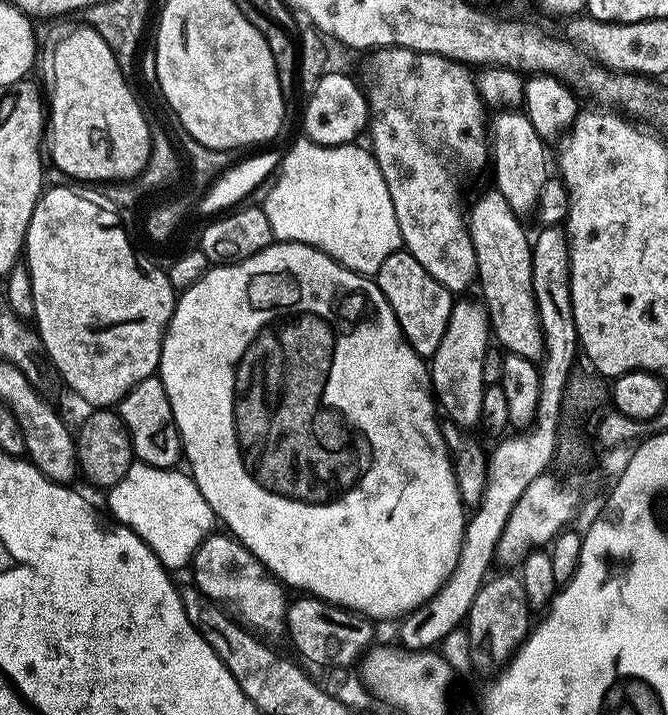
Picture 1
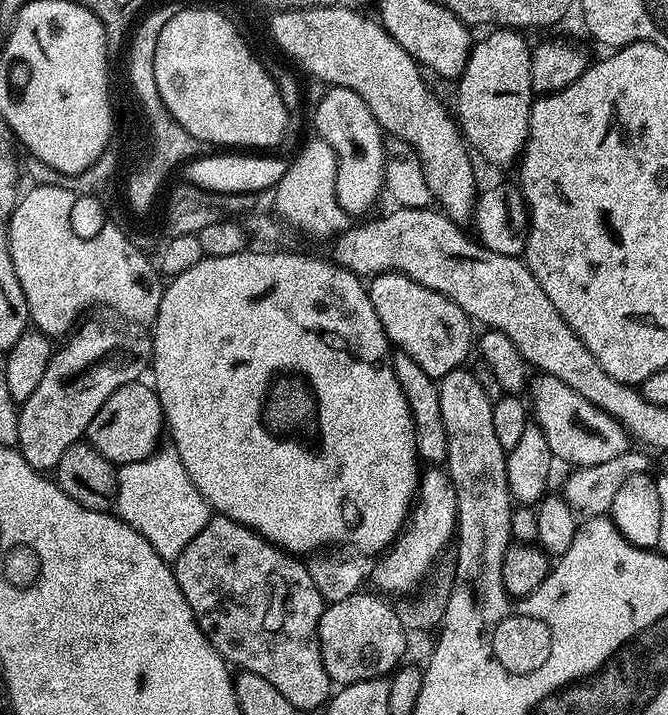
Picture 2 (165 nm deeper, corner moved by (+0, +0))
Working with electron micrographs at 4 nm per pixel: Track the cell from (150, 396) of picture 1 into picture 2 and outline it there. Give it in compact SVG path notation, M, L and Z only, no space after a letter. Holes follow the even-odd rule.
M138 379L118 386L118 390L114 390L114 394L110 394L106 402L102 402L98 414L90 418L90 426L86 433L87 443L111 464L119 466L148 460L161 447L160 439L163 436L165 439L166 425L162 402L155 387L151 383L144 383L143 379Z

